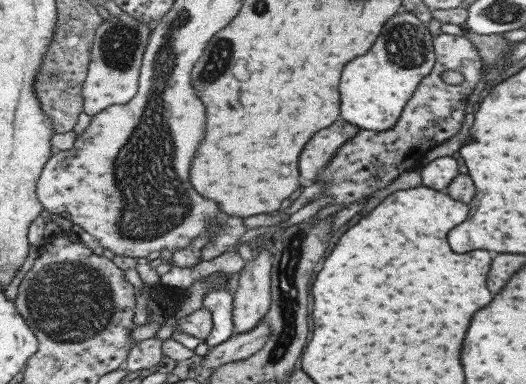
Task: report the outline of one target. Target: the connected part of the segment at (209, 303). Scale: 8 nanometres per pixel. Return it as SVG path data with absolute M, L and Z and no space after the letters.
M225 289L210 290L203 299L203 308L212 314L212 331L205 339L209 346L217 346L229 340L235 334L233 322L233 301L234 296Z

